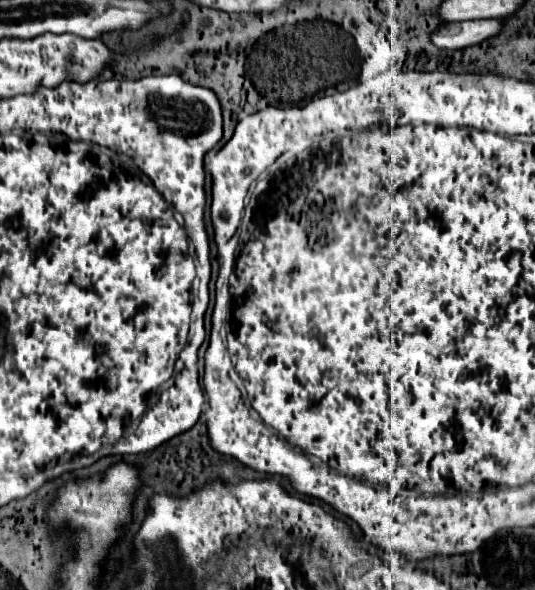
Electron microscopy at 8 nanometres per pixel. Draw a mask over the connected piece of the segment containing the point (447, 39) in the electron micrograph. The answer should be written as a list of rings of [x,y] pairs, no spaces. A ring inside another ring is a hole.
[[[486,18],[486,20],[466,20],[466,22],[448,22],[440,26],[432,34],[432,42],[438,48],[460,50],[466,46],[474,46],[498,32],[502,28],[502,20]]]

